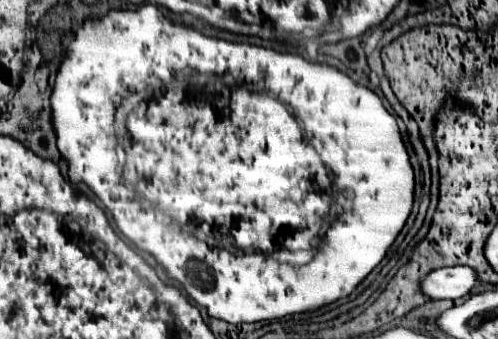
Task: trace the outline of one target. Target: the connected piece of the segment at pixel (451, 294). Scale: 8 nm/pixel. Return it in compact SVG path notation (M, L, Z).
M453 266L453 268L439 268L423 278L421 290L431 300L457 300L471 292L477 284L475 272L469 266Z

